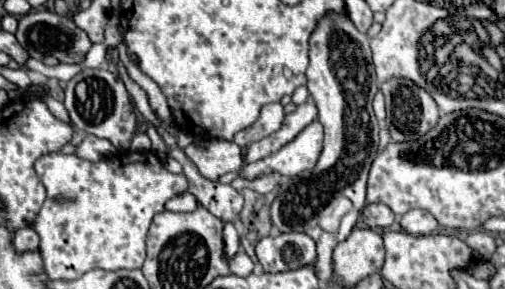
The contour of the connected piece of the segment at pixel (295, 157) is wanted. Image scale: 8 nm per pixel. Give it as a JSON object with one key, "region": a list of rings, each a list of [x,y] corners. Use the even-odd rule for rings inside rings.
{"region":[[[313,121],[291,143],[287,143],[279,151],[271,153],[269,157],[257,163],[247,163],[239,173],[225,173],[223,177],[219,177],[219,181],[231,183],[237,175],[245,179],[255,179],[269,171],[295,177],[301,171],[315,167],[321,149],[323,149],[323,125],[319,121]]]}

